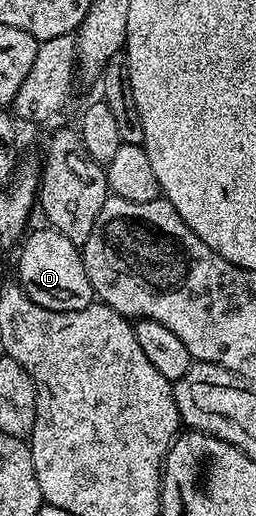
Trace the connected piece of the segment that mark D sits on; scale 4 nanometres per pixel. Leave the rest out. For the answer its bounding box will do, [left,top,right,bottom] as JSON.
[17,230,96,311]

